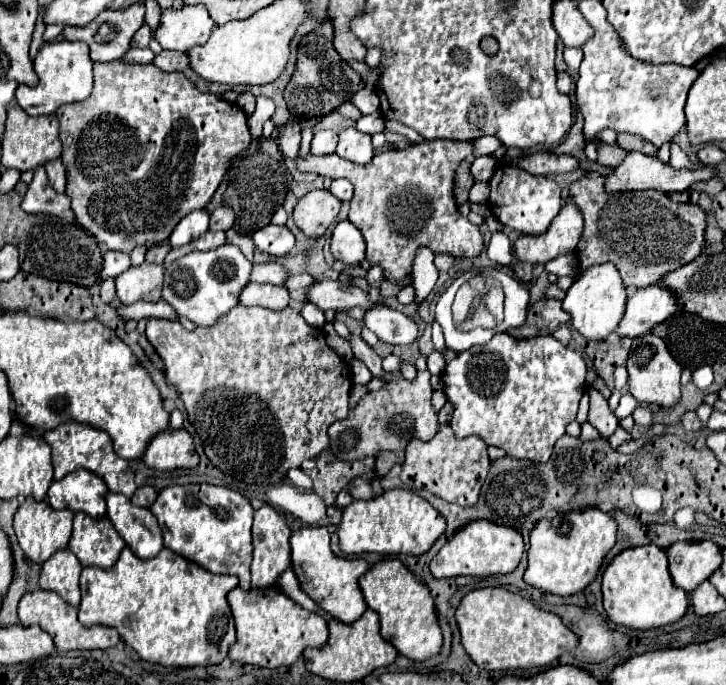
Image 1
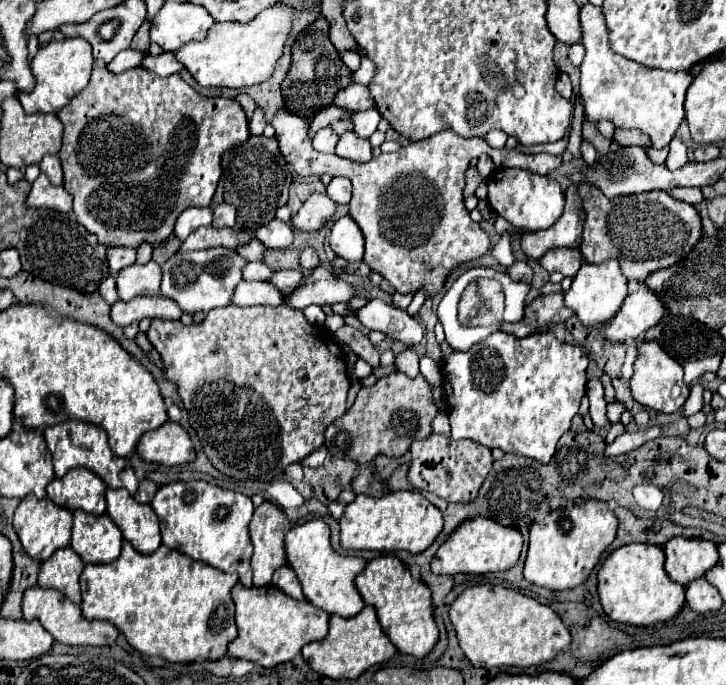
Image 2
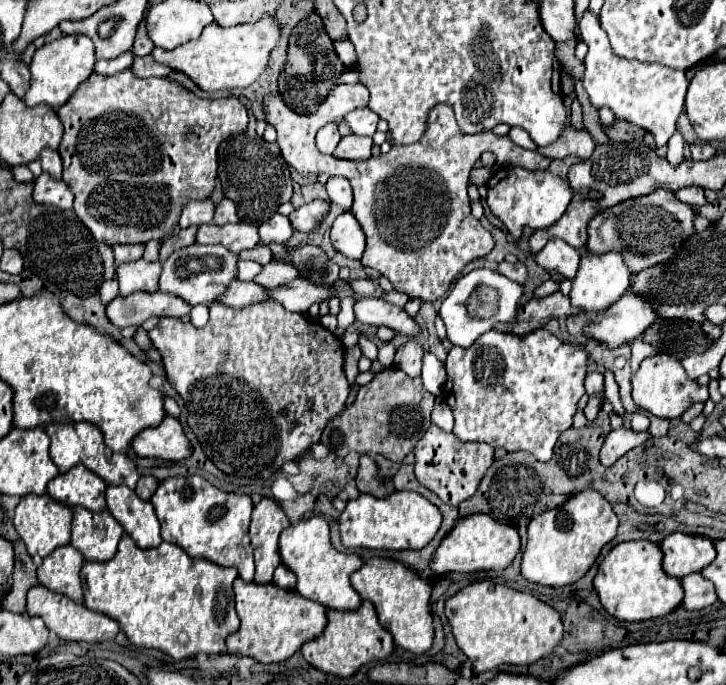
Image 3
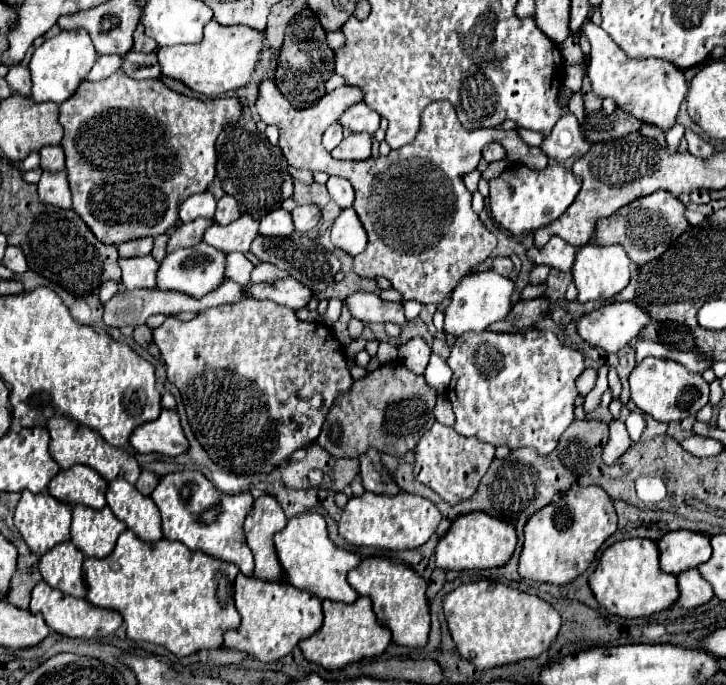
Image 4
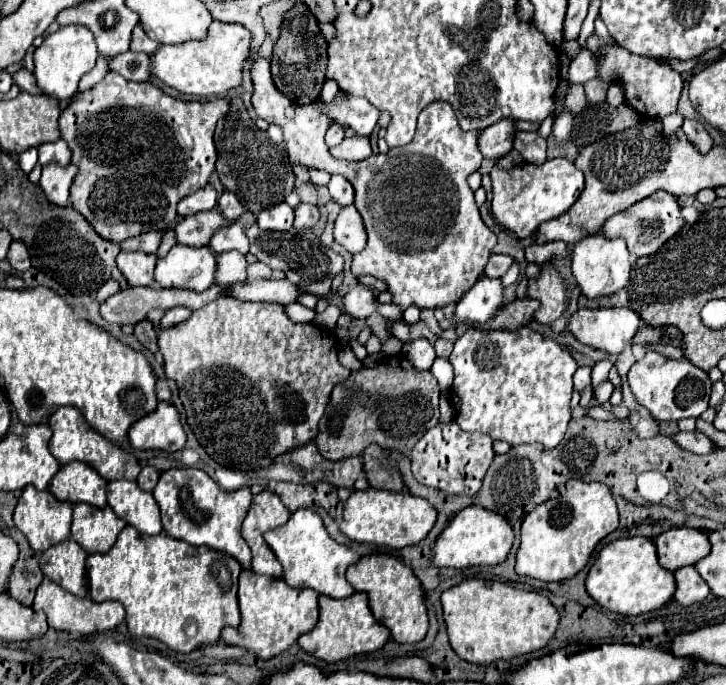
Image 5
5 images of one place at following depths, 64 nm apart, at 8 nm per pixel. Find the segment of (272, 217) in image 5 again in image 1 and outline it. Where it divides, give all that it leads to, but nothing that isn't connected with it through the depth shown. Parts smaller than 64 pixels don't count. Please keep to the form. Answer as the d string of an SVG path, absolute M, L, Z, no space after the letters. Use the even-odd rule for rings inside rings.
M268 224L268 226L260 228L252 236L252 240L254 240L256 250L260 250L264 254L270 254L274 258L284 258L294 248L294 234L286 226Z

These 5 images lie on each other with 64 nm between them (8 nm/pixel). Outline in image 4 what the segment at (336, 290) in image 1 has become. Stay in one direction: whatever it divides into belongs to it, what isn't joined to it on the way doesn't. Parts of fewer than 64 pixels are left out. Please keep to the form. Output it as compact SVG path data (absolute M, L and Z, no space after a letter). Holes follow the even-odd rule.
M284 278L284 280L278 280L274 284L246 284L244 290L252 296L252 298L268 298L276 304L282 304L282 306L288 306L292 310L302 310L308 306L308 302L314 298L314 292L300 284L296 278Z

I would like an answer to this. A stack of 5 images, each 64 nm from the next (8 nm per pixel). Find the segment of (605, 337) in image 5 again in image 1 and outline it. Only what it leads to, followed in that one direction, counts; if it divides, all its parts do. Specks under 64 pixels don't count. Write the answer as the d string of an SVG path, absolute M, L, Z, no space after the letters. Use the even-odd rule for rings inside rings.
M654 284L652 288L640 288L630 294L626 302L626 314L618 324L616 334L634 338L644 332L650 332L656 324L676 314L678 308L678 296L672 294L672 290L660 284Z

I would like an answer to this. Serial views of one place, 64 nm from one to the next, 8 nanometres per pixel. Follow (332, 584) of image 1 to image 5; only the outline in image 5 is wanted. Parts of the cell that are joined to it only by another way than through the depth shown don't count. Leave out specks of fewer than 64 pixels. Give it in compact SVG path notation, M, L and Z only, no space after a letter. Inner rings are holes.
M308 508L296 510L294 516L290 516L290 520L284 526L266 532L264 538L268 546L272 548L272 552L276 554L276 558L280 560L282 570L284 570L282 580L286 580L288 586L312 588L318 594L324 594L330 598L348 598L354 594L354 588L348 584L344 574L348 566L360 560L360 556L352 552L350 548L336 544L328 536L322 518L314 510L308 510Z

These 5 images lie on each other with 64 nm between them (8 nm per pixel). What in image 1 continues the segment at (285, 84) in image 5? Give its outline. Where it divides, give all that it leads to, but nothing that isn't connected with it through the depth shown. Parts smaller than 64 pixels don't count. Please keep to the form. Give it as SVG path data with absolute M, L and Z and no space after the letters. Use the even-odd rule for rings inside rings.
M330 18L302 40L296 72L284 92L288 110L294 118L312 120L312 118L328 116L340 104L348 102L348 96L352 96L352 92L358 92L360 88L364 88L362 78L338 56L332 42L334 42L334 24Z

